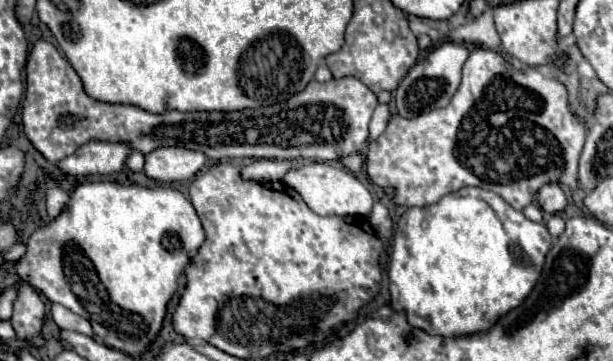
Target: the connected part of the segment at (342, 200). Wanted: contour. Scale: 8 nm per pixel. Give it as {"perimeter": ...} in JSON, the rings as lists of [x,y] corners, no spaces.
{"perimeter":[[[310,161],[308,165],[302,165],[298,169],[290,169],[282,179],[284,185],[292,187],[300,193],[304,203],[318,215],[368,215],[372,211],[372,195],[368,189],[350,173],[346,173],[340,167],[334,167],[330,163],[316,163]]]}

